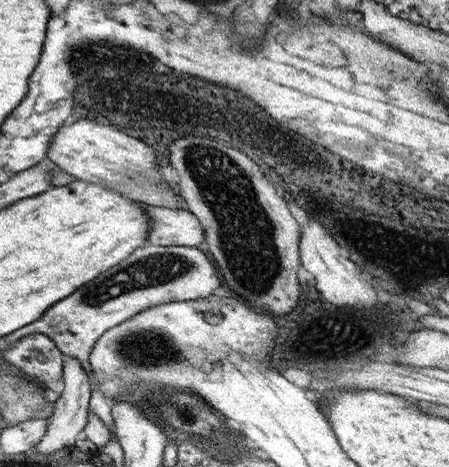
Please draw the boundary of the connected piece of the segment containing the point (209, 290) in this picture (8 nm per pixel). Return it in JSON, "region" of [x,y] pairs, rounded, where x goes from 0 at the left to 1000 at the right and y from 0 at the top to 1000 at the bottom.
{"region":[[[318,527],[261,570],[234,578],[203,604],[171,617],[158,634],[116,651],[82,685],[24,711],[20,726],[36,730],[47,722],[87,713],[120,730],[140,762],[169,767],[187,788],[198,820],[194,878],[214,889],[243,921],[245,936],[252,934],[252,942],[263,944],[245,887],[245,863],[216,835],[218,820],[196,784],[196,758],[207,734],[236,707],[305,668],[352,651],[474,634],[474,621],[486,612],[481,570],[454,537],[414,527]]]}

